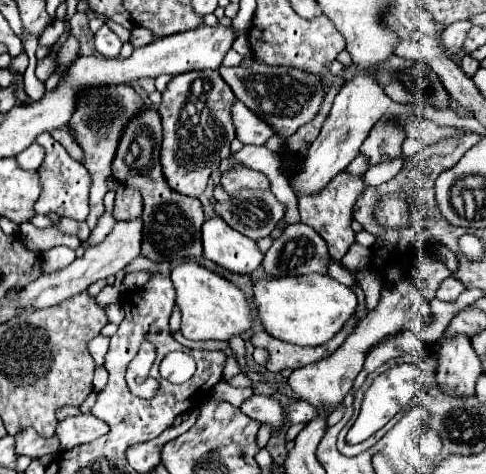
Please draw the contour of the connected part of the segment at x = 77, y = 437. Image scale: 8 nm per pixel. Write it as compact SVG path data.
M78 414L78 416L66 418L58 422L58 428L56 428L56 436L60 438L60 452L70 450L78 444L94 442L106 432L108 432L108 424L94 418L92 414Z

